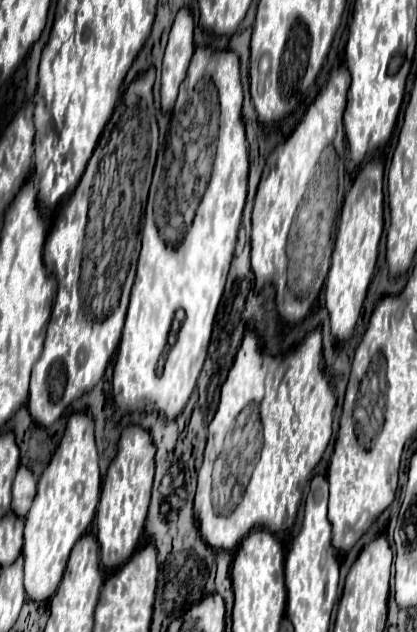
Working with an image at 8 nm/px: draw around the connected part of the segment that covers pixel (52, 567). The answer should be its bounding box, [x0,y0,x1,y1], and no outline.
[24,413,100,601]

